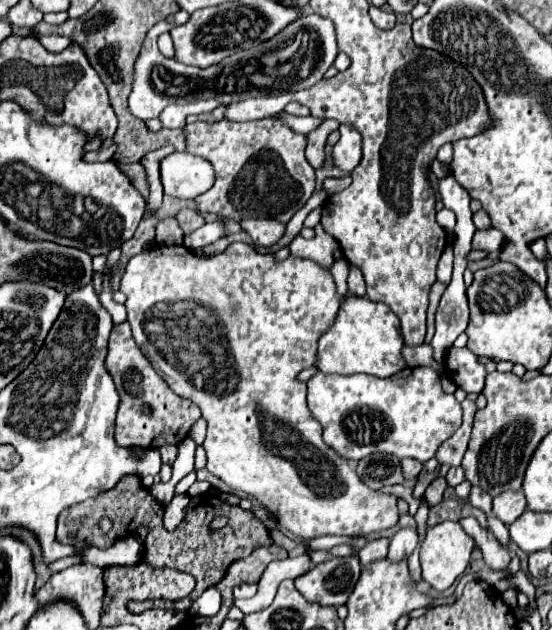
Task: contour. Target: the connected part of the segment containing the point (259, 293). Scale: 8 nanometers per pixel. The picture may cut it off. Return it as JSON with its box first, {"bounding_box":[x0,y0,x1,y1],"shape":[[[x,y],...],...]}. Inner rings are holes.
{"bounding_box":[120,243,398,539],"shape":[[[232,243],[226,247],[226,251],[212,255],[212,257],[196,257],[190,249],[182,245],[154,245],[148,251],[142,251],[140,255],[132,257],[126,273],[122,277],[120,291],[126,293],[126,309],[128,309],[128,323],[132,327],[132,335],[138,343],[138,347],[144,351],[144,355],[150,359],[150,363],[156,367],[156,371],[162,375],[164,381],[172,387],[182,397],[188,397],[202,409],[202,417],[208,421],[208,433],[202,443],[206,449],[206,469],[220,477],[226,485],[232,489],[246,491],[252,495],[256,501],[260,501],[284,527],[288,527],[292,533],[312,539],[318,535],[348,535],[348,537],[360,537],[368,535],[374,531],[390,529],[398,521],[398,497],[388,495],[382,491],[372,491],[368,485],[362,483],[362,479],[356,475],[354,467],[350,461],[342,455],[338,455],[332,447],[328,447],[322,441],[322,427],[320,423],[312,417],[308,405],[306,405],[306,383],[298,381],[298,373],[306,367],[316,365],[316,351],[318,351],[318,339],[332,327],[336,313],[340,309],[340,299],[336,295],[336,283],[330,271],[310,259],[300,259],[300,257],[288,257],[284,261],[278,261],[276,255],[260,255],[256,253],[250,245],[246,243]],[[166,327],[186,327],[184,333],[180,335],[166,335]]]}

